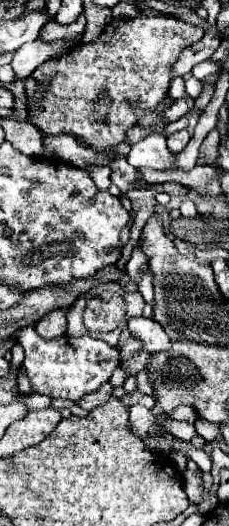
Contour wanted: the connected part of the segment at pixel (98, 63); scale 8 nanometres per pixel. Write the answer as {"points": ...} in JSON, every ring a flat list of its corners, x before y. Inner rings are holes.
{"points":[[135,17,135,19,111,19,99,39,91,45,77,45,71,49,63,59,49,61,37,67,25,81,27,87,27,101,31,109,31,123,41,129,43,135,59,135,59,133,73,133,83,137,95,151,103,151,107,147,115,147,125,139,127,129,131,129,137,119,129,111,127,103,139,103,145,109,157,107,167,89,169,89,169,71,171,65,177,61,179,53,197,43,203,37,203,29,183,23,175,17],[103,91,111,97,111,109,105,121,95,121,93,115,93,101,97,101]]}

